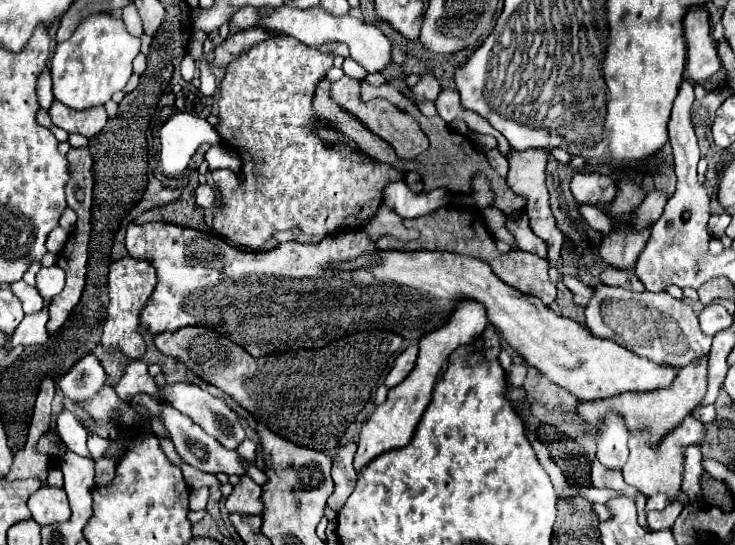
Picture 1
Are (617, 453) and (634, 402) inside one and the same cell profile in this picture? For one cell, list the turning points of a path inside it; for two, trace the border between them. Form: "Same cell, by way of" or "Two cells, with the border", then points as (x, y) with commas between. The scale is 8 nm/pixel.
Two cells, with the border (597, 442), (601, 435), (601, 426), (604, 419), (612, 413), (619, 415), (624, 420), (630, 435)

